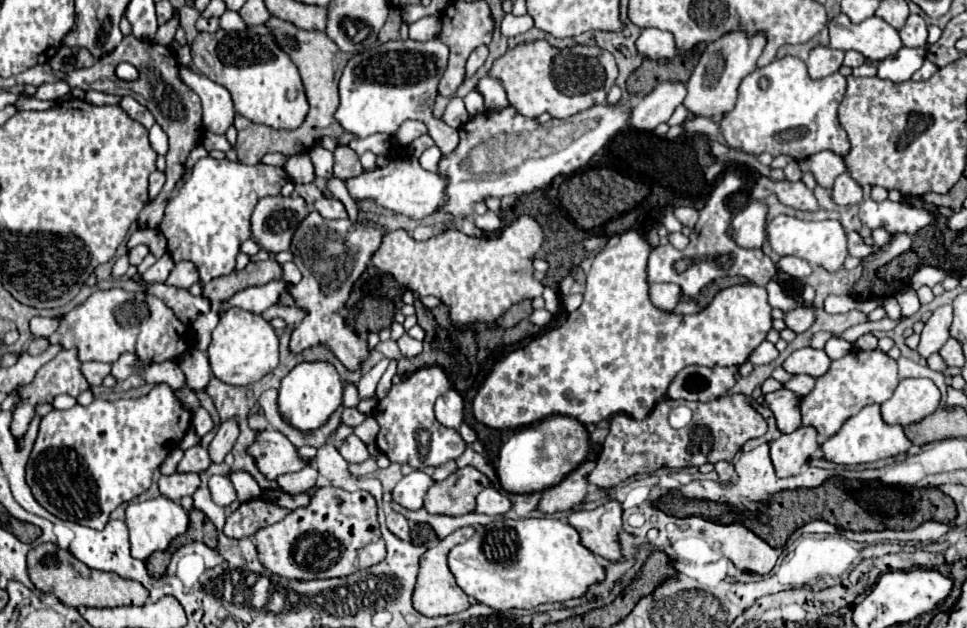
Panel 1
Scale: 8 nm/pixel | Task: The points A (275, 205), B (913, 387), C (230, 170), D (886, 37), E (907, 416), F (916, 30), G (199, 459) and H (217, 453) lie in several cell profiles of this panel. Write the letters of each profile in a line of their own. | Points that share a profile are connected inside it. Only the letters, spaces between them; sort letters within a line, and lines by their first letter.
A
B E
C
D
F
G
H

